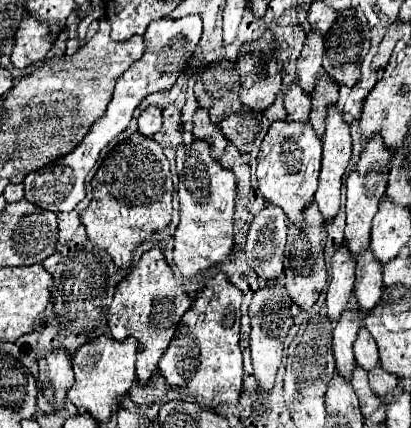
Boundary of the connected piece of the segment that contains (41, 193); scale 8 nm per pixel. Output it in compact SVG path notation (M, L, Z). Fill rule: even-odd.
M167 16L167 18L159 18L159 20L151 22L147 32L143 34L145 54L141 60L137 60L131 68L127 68L117 78L115 92L105 110L105 116L101 116L95 124L91 124L87 136L81 140L81 144L75 150L71 150L63 158L57 158L51 164L43 166L41 170L27 174L27 178L23 182L25 198L29 202L37 204L39 208L55 212L55 214L75 210L75 206L85 198L85 176L95 166L99 152L129 126L135 108L139 106L139 102L145 96L155 94L155 92L167 92L175 84L177 76L185 70L185 66L191 58L191 54L187 54L187 50L195 50L199 44L201 28L203 28L203 22L199 16L185 16L179 20L173 20Z

